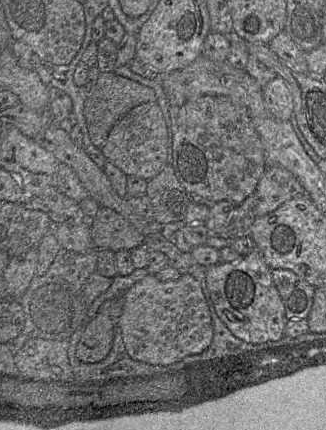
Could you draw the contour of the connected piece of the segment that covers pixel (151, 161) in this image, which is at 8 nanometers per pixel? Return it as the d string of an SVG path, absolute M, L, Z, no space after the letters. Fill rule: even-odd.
M157 102L139 104L129 110L111 129L101 151L126 176L134 175L145 180L155 177L167 163L167 129L163 113Z

